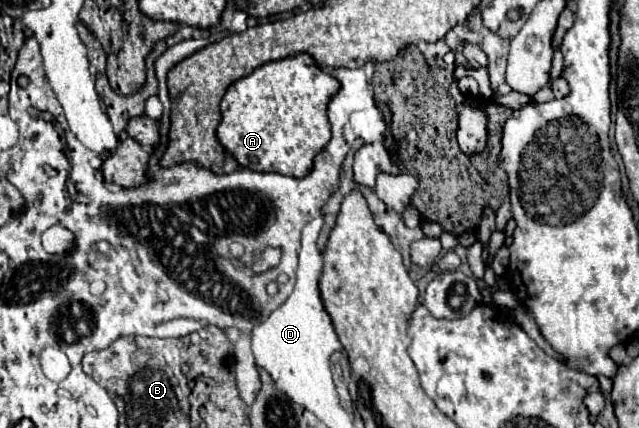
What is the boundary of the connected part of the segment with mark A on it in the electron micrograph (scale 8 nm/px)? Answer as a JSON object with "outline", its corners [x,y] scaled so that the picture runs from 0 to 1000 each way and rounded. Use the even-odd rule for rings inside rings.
{"outline":[[[469,124],[438,143],[426,143],[397,161],[388,180],[363,194],[347,231],[347,283],[341,292],[341,329],[369,367],[369,376],[394,400],[429,400],[454,414],[476,414],[488,400],[491,367],[516,329],[513,241],[529,217],[532,194],[510,166],[504,166],[491,133]]]}

